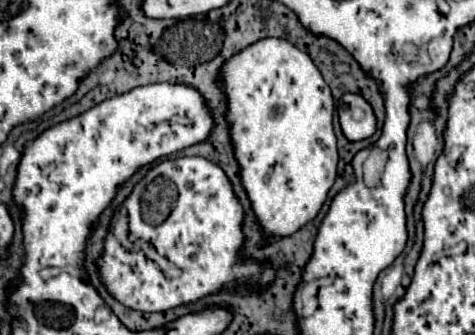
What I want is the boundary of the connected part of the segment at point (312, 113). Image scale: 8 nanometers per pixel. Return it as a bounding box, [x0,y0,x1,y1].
[225,39,337,235]

